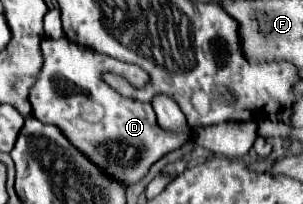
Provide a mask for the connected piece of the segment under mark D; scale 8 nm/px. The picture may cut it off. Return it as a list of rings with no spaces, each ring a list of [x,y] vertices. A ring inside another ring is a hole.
[[[45,37],[41,41],[41,55],[41,71],[29,89],[33,117],[63,131],[71,145],[101,167],[107,177],[131,187],[147,175],[153,163],[191,139],[189,133],[167,133],[165,129],[159,129],[151,103],[125,99],[101,81],[103,69],[119,69],[119,73],[135,87],[143,87],[147,83],[147,73],[141,67],[95,53],[93,49],[83,49],[83,45],[67,41],[67,37]]]

